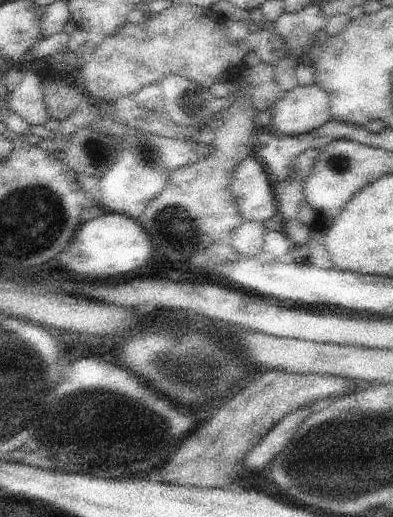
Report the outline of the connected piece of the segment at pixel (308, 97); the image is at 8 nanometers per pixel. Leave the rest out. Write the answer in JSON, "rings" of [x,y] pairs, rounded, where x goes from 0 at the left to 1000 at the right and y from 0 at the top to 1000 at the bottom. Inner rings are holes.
{"rings":[[[809,162],[753,166],[738,178],[723,178],[687,217],[692,248],[728,263],[789,259],[845,232],[840,186]]]}

